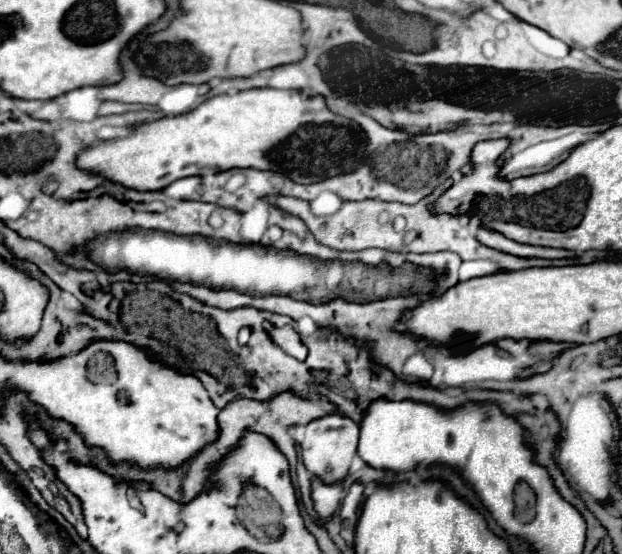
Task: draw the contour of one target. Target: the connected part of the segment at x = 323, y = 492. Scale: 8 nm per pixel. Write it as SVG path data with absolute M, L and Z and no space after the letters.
M312 476L314 510L318 512L318 516L320 516L322 522L332 520L332 516L340 510L344 496L346 496L346 490L342 488L342 482L326 484L318 476Z

